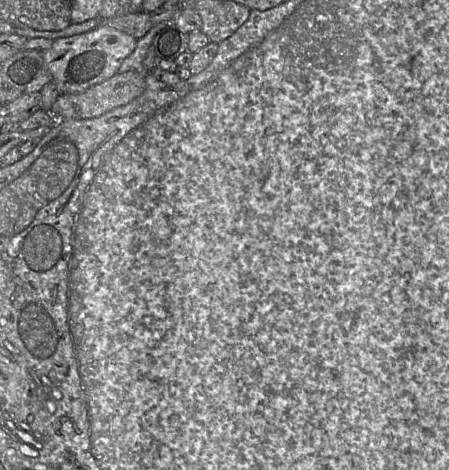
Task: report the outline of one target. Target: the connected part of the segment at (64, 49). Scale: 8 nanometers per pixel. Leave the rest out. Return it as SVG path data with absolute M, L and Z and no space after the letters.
M101 25L88 32L56 39L52 46L44 51L44 60L61 94L78 93L115 75L122 62L134 52L136 47L137 39L134 37L110 26Z

